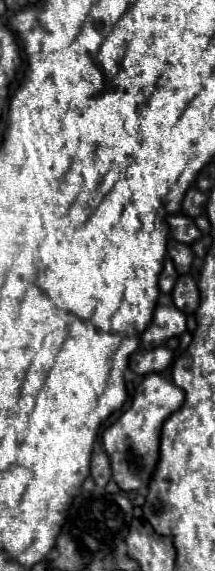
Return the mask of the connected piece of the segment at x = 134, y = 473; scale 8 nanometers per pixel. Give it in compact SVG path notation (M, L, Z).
M149 373L137 387L131 407L119 417L117 423L103 431L103 445L111 459L113 479L123 491L141 489L149 483L159 459L159 435L163 421L167 421L167 417L171 417L171 413L183 405L183 397L183 389L179 389L169 377Z

